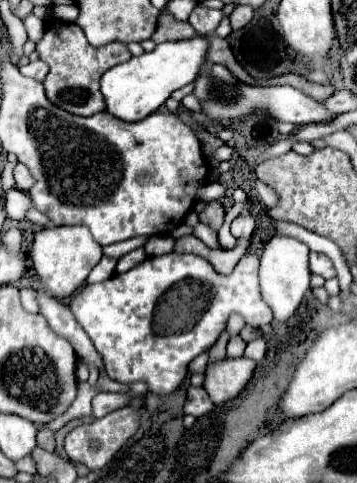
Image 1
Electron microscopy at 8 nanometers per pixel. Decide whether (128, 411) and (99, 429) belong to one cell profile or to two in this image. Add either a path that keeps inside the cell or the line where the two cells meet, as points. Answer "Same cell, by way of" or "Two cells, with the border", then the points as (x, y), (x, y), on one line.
Same cell, by way of (112, 418)

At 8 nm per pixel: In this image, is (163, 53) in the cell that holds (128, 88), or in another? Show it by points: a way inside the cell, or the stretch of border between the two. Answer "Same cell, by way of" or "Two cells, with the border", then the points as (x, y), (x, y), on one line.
Same cell, by way of (152, 82)

